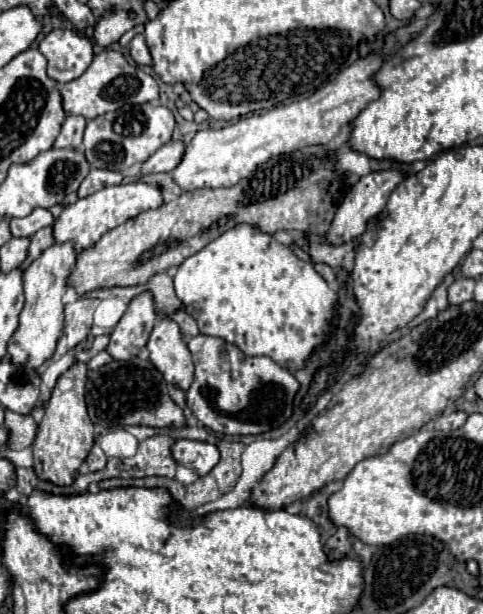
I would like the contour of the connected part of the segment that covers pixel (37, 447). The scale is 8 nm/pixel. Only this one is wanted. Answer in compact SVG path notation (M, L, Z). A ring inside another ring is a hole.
M75 361L67 371L65 377L73 379L73 387L69 391L53 389L53 395L47 403L45 417L39 423L37 437L33 441L33 457L35 457L35 471L41 479L47 479L55 485L71 485L79 465L85 461L87 453L91 451L95 437L93 437L93 423L87 415L85 405L85 383L87 383L87 365Z

